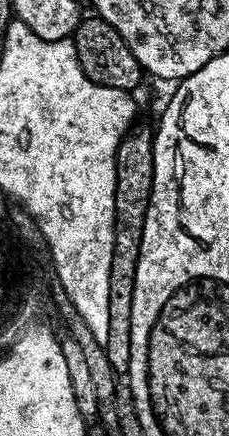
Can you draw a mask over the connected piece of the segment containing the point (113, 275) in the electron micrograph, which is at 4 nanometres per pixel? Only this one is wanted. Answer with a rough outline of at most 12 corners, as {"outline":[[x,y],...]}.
{"outline":[[154,130],[116,148],[108,340],[114,373],[132,356],[132,292],[152,192]]}

